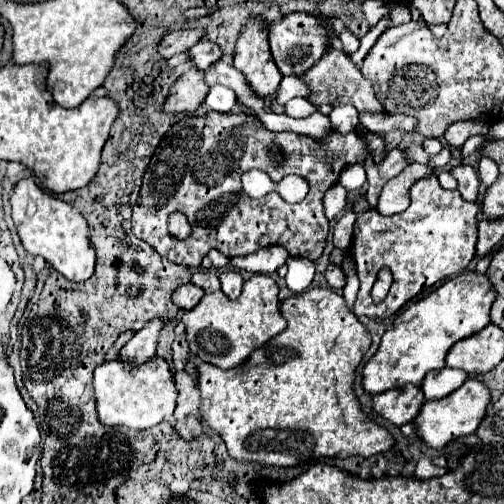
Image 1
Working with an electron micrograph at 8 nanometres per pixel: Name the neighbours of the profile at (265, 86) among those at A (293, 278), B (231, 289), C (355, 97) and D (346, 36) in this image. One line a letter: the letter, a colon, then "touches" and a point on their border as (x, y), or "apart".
A: apart
B: apart
C: apart
D: apart

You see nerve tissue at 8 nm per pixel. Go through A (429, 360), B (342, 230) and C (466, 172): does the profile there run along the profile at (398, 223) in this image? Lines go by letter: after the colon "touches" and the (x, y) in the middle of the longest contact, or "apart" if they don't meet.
A: touches (405, 306)
B: touches (353, 227)
C: touches (463, 198)

